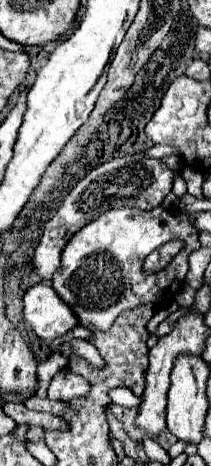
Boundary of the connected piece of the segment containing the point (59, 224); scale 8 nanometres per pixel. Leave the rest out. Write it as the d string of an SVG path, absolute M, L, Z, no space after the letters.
M144 153L116 157L94 167L64 199L58 213L44 225L44 235L34 255L34 269L46 281L60 267L60 253L66 241L82 229L86 223L100 217L104 211L114 207L138 207L138 209L154 209L172 189L172 181L178 173L168 169L160 159L150 159Z

